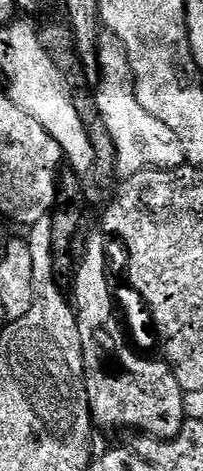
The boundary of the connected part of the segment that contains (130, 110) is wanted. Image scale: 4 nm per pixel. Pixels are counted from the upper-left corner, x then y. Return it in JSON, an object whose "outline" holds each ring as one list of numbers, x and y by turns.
{"outline":[[103,40,98,44,96,89,98,111,118,153,119,179,128,179,141,170,175,170,186,162,180,140,176,140,176,132,172,132,168,124,160,124,160,120,152,116,152,112,144,112,134,91,134,73,126,49,117,40]]}

